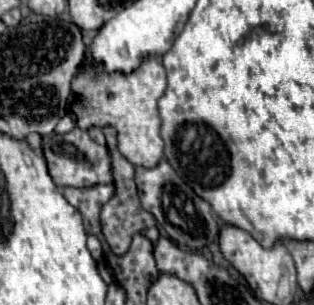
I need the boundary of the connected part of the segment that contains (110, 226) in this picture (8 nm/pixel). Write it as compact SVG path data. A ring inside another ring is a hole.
M106 126L104 128L104 136L106 136L106 146L108 146L108 152L110 152L110 158L112 158L112 174L114 174L116 194L102 210L102 234L106 236L112 252L124 254L128 250L128 246L130 246L132 236L136 232L144 232L150 224L154 226L156 220L154 220L154 216L150 216L150 212L146 212L140 206L136 184L134 184L134 166L118 152L118 148L116 148L116 130L112 126Z

